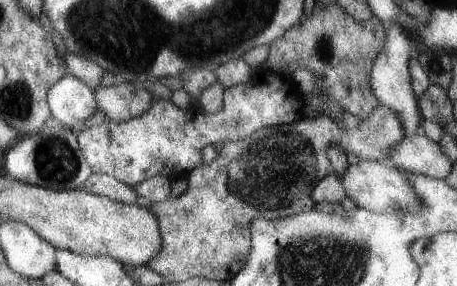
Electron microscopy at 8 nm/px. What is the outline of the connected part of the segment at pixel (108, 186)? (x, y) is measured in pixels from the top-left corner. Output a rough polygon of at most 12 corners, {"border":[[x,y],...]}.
{"border":[[93,173],[81,186],[114,201],[137,202],[134,187],[105,173]]}

